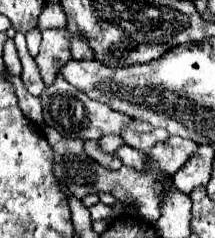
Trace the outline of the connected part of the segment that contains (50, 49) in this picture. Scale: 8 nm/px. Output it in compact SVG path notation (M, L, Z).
M52 28L42 30L42 46L38 56L34 58L40 76L46 86L50 86L56 78L56 74L62 70L62 66L70 60L70 42L68 42L68 30L66 28Z

